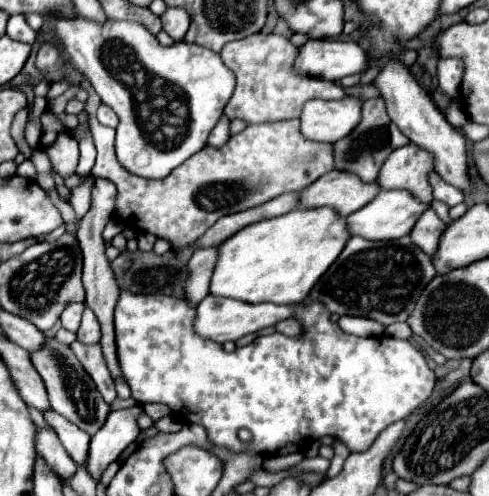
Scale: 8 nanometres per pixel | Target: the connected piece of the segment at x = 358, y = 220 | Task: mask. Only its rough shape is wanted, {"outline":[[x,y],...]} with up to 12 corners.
{"outline":[[380,192],[346,218],[350,236],[396,240],[420,212],[408,192]]}

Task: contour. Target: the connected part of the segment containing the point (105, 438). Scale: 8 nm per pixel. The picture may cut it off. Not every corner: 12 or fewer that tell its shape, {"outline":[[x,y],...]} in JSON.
{"outline":[[142,406],[112,410],[90,442],[96,480],[138,438]]}

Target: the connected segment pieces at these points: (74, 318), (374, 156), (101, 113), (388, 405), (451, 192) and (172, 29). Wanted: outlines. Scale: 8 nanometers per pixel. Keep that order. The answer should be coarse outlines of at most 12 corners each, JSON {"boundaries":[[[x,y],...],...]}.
{"boundaries":[[[68,304],[60,314],[62,328],[76,332],[84,304]],[[382,98],[334,142],[334,168],[376,180],[386,156],[410,140]],[[106,104],[98,106],[96,118],[104,126],[118,126],[118,116]],[[120,292],[122,376],[212,444],[362,452],[432,394],[422,352],[352,336],[300,336],[224,352],[174,296]],[[430,172],[428,180],[434,198],[448,206],[464,200],[458,188],[444,182],[438,172]],[[168,6],[160,18],[174,40],[188,32],[190,14]]]}

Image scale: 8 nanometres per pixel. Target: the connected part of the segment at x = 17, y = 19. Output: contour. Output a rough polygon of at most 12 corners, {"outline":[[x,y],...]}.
{"outline":[[24,14],[10,16],[6,34],[12,40],[34,44],[36,32]]}

